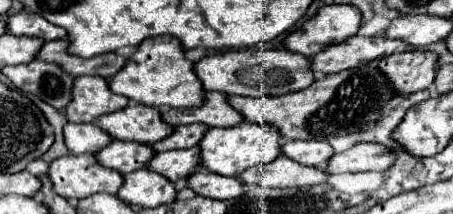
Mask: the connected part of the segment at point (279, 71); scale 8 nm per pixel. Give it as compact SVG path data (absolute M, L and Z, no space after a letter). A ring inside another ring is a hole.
M237 49L223 51L209 57L203 57L195 65L197 77L203 81L207 91L223 91L231 95L249 95L249 97L269 97L301 91L309 87L311 79L311 59L289 49Z

